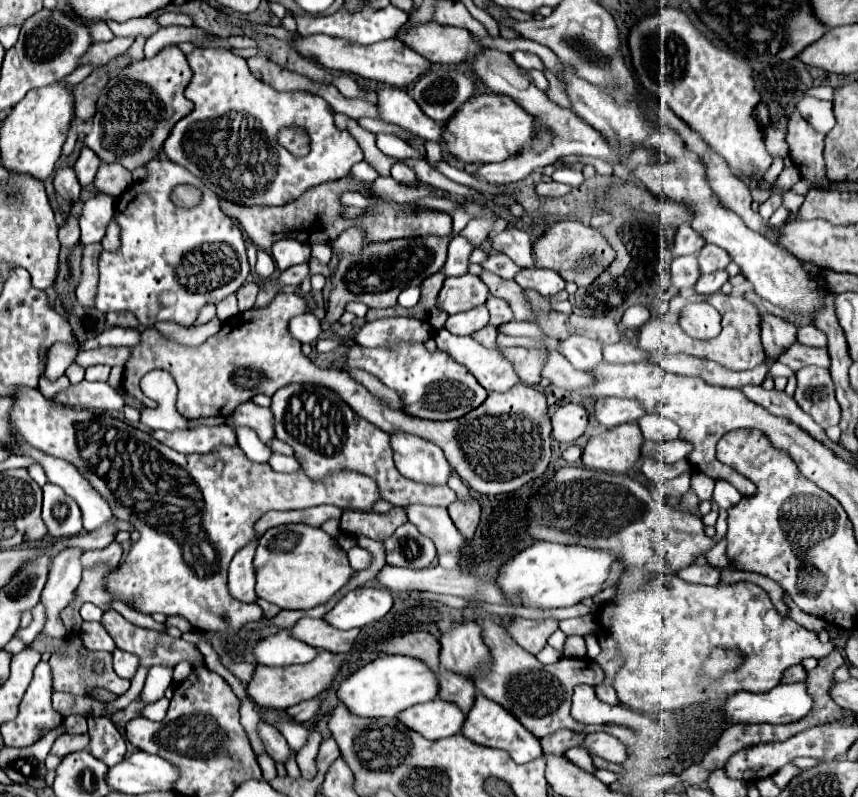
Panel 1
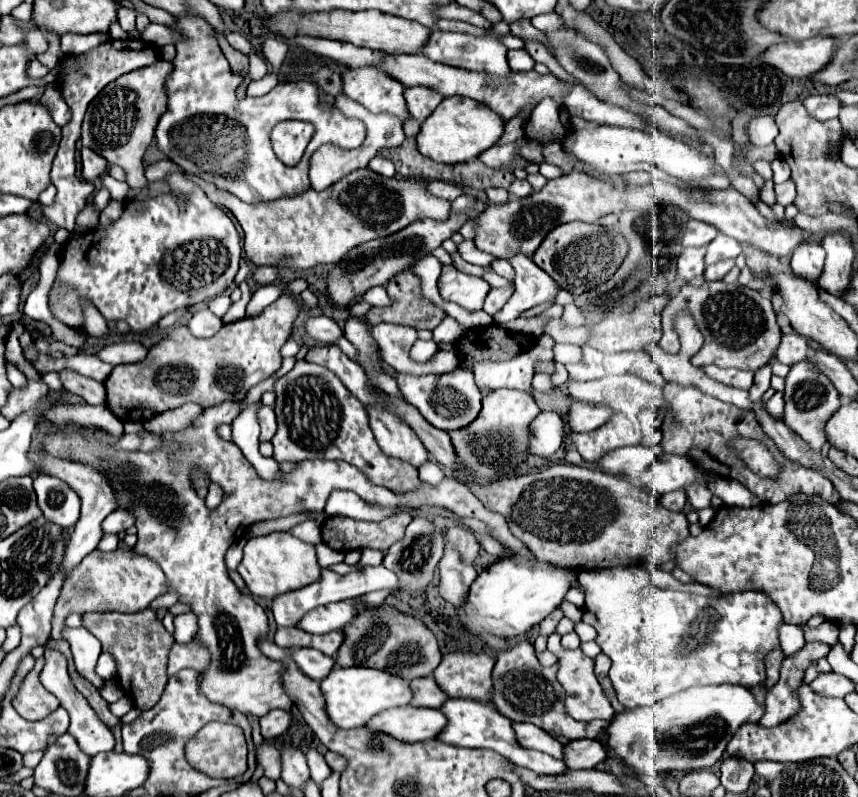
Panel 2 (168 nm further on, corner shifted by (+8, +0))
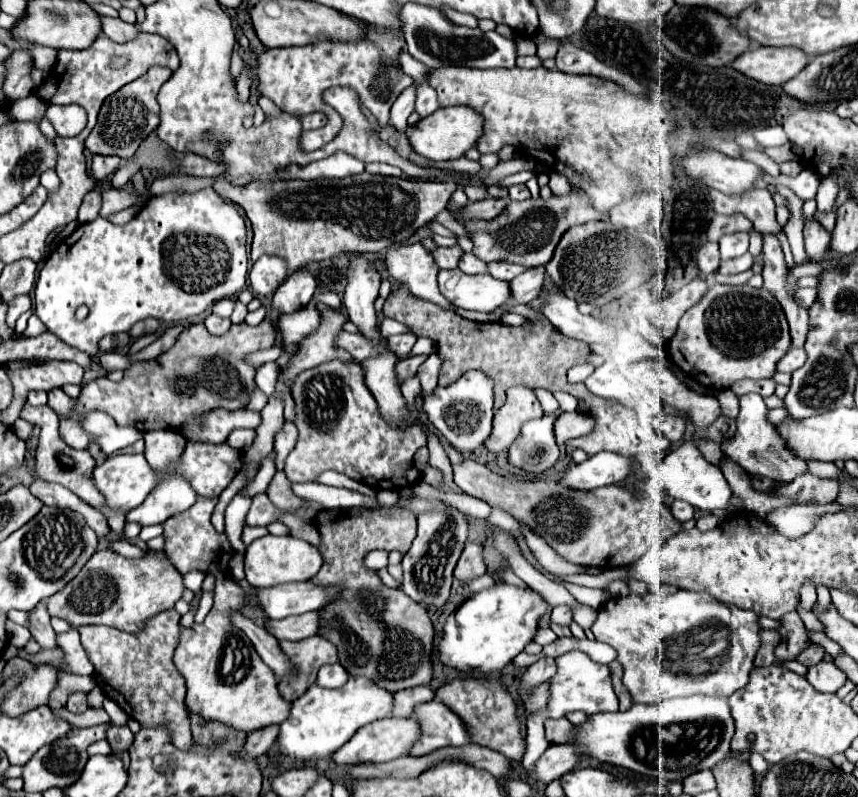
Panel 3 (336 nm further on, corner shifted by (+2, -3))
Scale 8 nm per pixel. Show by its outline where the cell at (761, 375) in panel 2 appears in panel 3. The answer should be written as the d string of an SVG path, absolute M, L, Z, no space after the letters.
M752 393L752 395L740 397L740 415L736 419L738 431L736 431L734 439L722 443L722 451L732 461L736 461L742 469L746 469L750 475L768 477L768 479L778 477L778 481L790 483L790 481L794 481L796 475L806 473L808 465L806 465L806 461L802 461L798 457L792 457L792 453L786 451L786 447L782 445L782 439L774 431L776 427L766 421L766 413L768 413L768 409L766 409L764 399L760 395Z

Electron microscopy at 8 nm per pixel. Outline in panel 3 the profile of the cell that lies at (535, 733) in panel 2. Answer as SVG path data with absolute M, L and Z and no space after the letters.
M454 679L448 685L442 685L436 691L436 699L444 703L448 709L458 713L462 717L462 723L466 725L466 731L470 731L472 743L478 743L482 747L490 747L508 759L520 761L526 751L526 741L520 735L520 725L516 717L516 705L512 697L506 693L504 685L492 679Z

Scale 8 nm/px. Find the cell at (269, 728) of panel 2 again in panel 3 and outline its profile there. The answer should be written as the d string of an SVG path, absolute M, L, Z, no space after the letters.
M270 725L270 727L248 733L246 743L244 743L242 751L240 751L240 757L242 759L254 759L254 757L264 755L272 747L276 737L278 737L278 725Z

